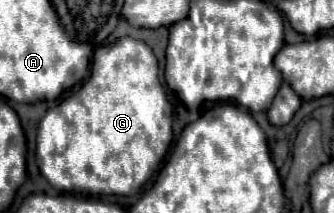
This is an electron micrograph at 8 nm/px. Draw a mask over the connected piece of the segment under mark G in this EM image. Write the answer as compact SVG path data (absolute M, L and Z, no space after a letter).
M119 38L93 54L87 82L59 106L51 108L37 130L37 162L47 182L61 192L73 194L137 194L163 160L171 140L173 118L165 88L159 82L159 64L153 50L135 38Z

